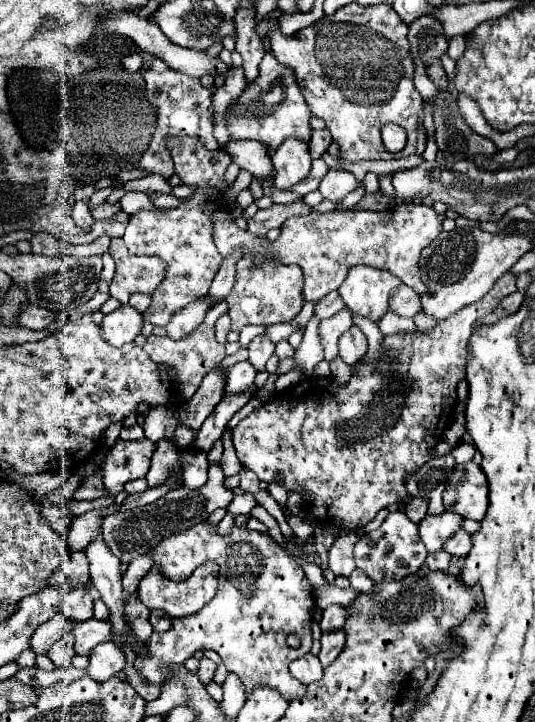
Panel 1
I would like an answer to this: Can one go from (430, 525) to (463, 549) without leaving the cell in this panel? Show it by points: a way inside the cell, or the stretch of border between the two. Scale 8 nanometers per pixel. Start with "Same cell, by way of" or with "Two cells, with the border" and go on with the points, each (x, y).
Two cells, with the border (442, 549), (444, 543), (453, 534), (456, 534), (457, 530), (462, 529)

